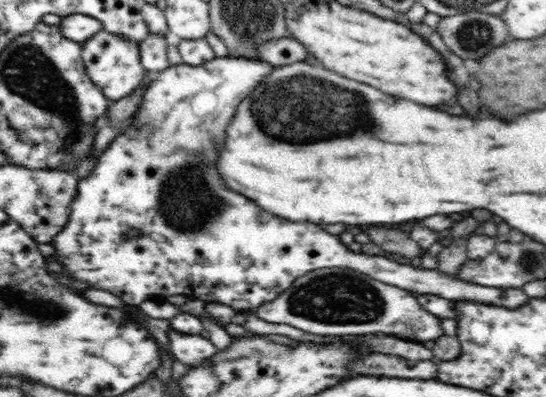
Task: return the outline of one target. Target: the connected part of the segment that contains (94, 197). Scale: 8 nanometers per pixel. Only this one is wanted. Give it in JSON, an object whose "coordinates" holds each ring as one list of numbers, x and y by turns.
{"coordinates":[[229,55,214,57,200,66,180,63,161,71,146,88,131,119,132,124,110,142,92,172,78,180,77,196,69,206,70,218,64,230,53,238,55,255,52,259,60,263,74,280,112,292,126,305,135,308,144,300,165,299,183,293,206,303,220,303,236,311,253,312,278,298,297,278,318,268,348,268,415,294,435,294,452,301,468,299,510,309,528,302,530,297,522,288,480,286,450,278,437,269,420,270,420,267,404,266,384,256,356,254,348,250,338,236,328,234,322,225,291,222,268,214,246,196,226,188,216,168,220,156,218,150,224,150,226,128,242,98,246,98,270,70,270,66,260,62]]}

